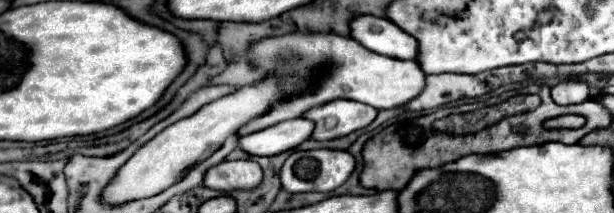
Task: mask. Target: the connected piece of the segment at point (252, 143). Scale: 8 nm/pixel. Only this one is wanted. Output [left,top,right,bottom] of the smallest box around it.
[239,118,313,156]

